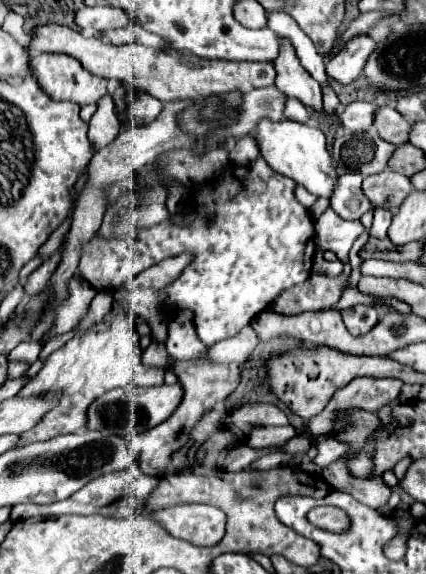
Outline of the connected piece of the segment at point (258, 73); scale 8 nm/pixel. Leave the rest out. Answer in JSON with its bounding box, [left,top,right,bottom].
[29,24,275,102]

